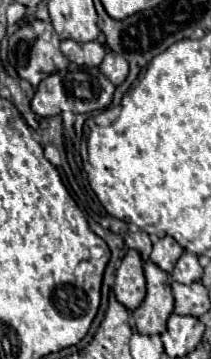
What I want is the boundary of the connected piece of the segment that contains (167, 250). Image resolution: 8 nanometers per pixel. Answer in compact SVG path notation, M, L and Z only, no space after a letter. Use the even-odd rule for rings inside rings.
M163 237L163 239L159 239L159 241L153 245L151 261L153 261L159 269L171 273L171 269L173 269L175 263L179 261L181 253L183 253L183 247L181 247L173 237Z

